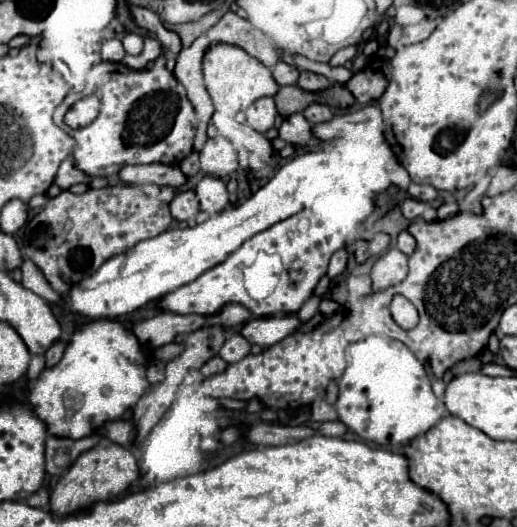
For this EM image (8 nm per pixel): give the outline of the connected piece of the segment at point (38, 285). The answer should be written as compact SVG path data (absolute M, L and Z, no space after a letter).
M26 258L20 268L22 268L22 286L24 286L24 288L32 290L34 294L42 296L42 298L48 300L48 302L54 302L54 304L56 304L56 302L62 302L62 296L50 288L50 284L46 282L44 274L40 272L40 268L38 268L32 260Z

